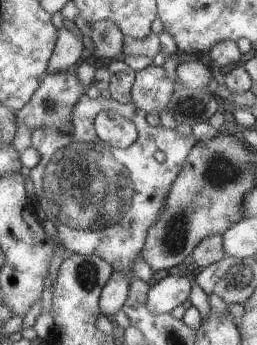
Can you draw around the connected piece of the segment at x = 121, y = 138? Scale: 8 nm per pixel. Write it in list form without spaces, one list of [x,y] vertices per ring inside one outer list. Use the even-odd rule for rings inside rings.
[[[100,114],[94,120],[97,136],[114,148],[130,147],[139,136],[137,127],[124,116]]]

